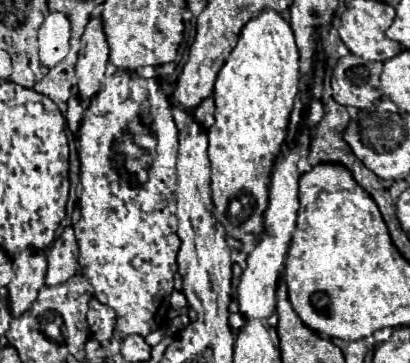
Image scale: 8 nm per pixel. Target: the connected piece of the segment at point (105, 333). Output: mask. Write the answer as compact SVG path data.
M96 302L90 304L90 310L88 310L88 326L90 326L92 334L96 336L96 340L104 346L108 340L112 340L112 332L116 328L114 310L102 308Z

